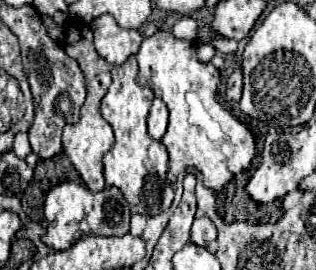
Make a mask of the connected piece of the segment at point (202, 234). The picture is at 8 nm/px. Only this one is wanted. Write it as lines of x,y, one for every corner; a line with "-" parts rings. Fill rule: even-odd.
197,216
191,226
191,242
207,248
215,242
215,238
217,238
217,230
211,224
211,220
207,216

